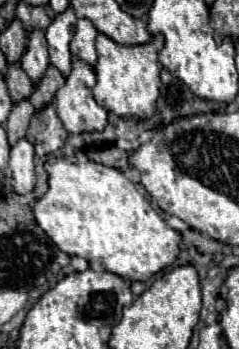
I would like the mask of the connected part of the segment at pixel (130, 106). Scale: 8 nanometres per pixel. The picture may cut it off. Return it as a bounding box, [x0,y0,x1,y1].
[92,33,164,119]

